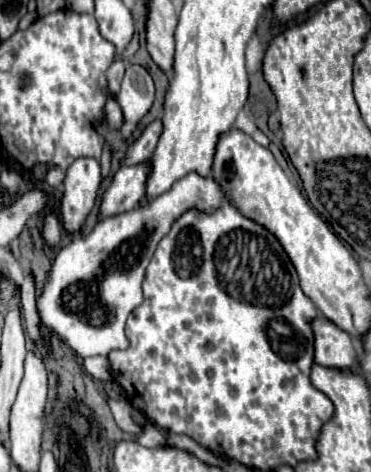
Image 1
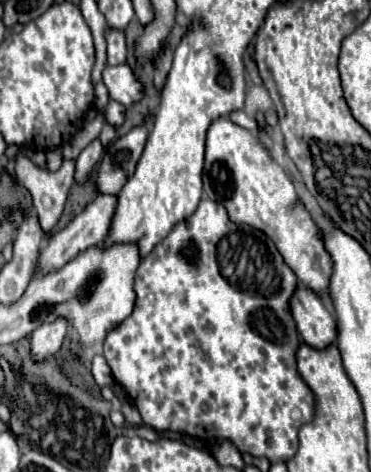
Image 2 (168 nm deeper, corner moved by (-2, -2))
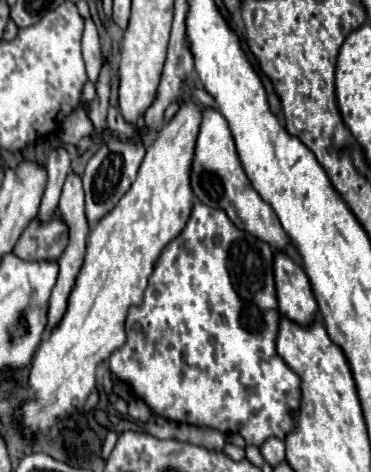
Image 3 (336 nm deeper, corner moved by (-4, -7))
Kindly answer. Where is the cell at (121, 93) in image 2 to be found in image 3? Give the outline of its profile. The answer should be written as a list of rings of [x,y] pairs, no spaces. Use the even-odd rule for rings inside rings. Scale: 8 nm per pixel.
[[[85,20],[85,32],[83,32],[83,58],[87,66],[87,76],[91,82],[97,82],[99,70],[101,70],[101,40],[97,26],[93,20]]]

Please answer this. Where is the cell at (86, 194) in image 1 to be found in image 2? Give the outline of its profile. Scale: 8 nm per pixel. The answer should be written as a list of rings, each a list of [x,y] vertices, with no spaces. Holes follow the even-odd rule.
[[[95,139],[93,143],[89,143],[83,151],[81,151],[81,155],[77,157],[77,171],[75,171],[75,183],[79,183],[79,185],[83,185],[83,183],[87,183],[89,181],[89,177],[91,177],[91,173],[93,173],[93,169],[95,169],[95,165],[99,163],[99,159],[101,159],[101,153],[103,153],[103,147],[101,147],[101,143],[99,143],[99,139]]]

